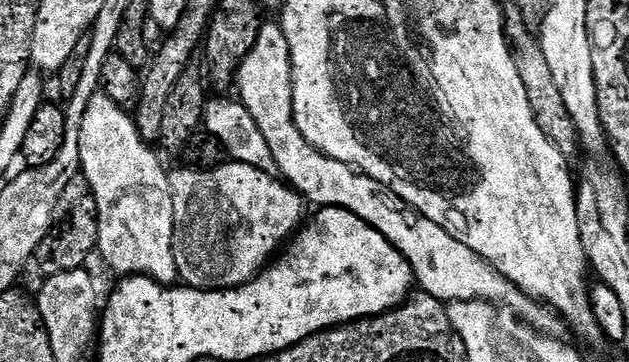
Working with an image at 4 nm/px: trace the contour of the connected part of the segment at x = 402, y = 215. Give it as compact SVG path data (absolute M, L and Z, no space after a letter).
M264 21L259 27L257 42L253 44L253 52L245 56L239 63L237 75L237 90L239 86L238 101L242 102L245 108L249 108L249 116L257 120L257 128L261 128L261 136L265 136L265 144L269 144L269 152L273 152L275 167L282 179L287 182L296 194L302 196L308 203L316 202L316 207L340 206L368 222L385 240L392 242L405 256L405 260L411 265L411 272L418 289L424 294L433 296L438 302L450 304L452 302L494 302L511 311L515 317L520 318L528 326L553 338L562 339L565 333L564 320L550 306L544 305L537 299L531 298L525 292L519 290L517 284L511 283L508 279L485 261L473 249L467 248L460 240L455 239L445 232L444 228L438 227L432 220L427 219L423 214L418 214L410 204L403 202L387 186L371 179L368 175L346 166L341 160L333 160L322 154L297 128L293 120L293 80L291 79L291 57L289 56L289 40L285 40L285 32L278 21Z

